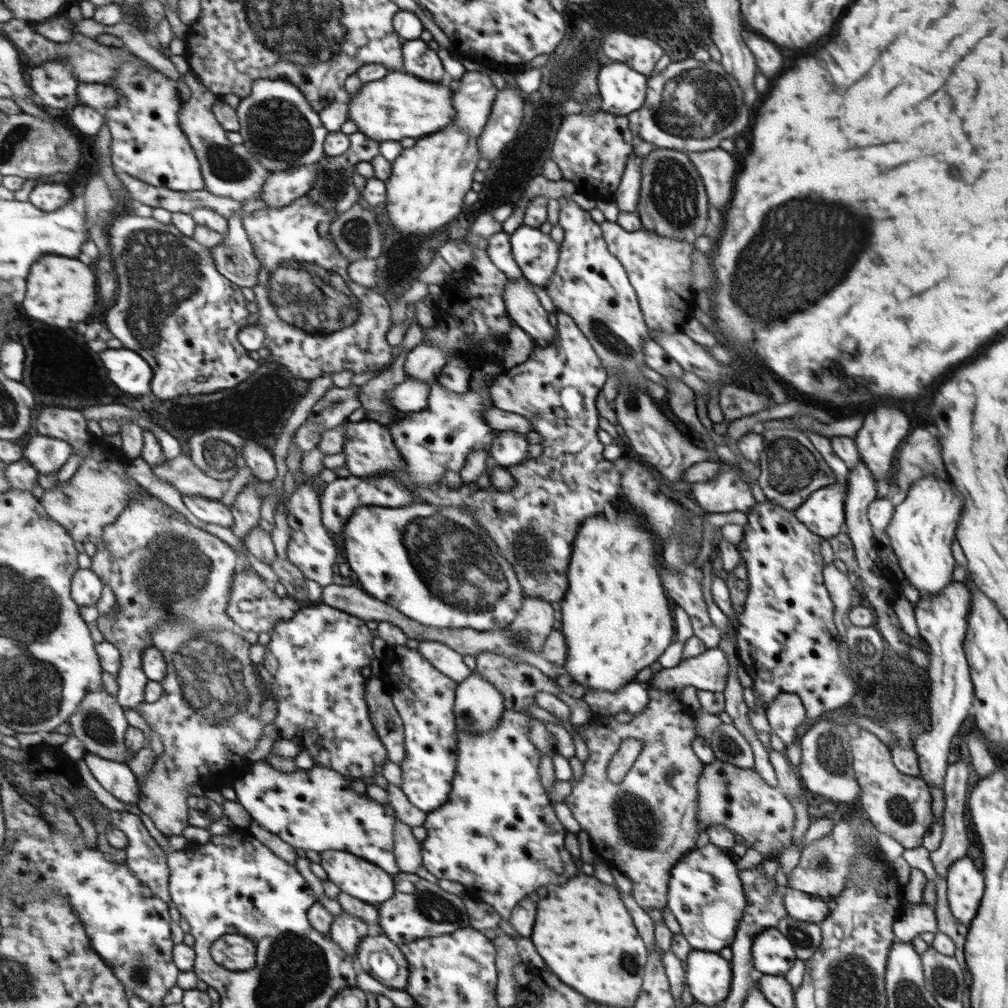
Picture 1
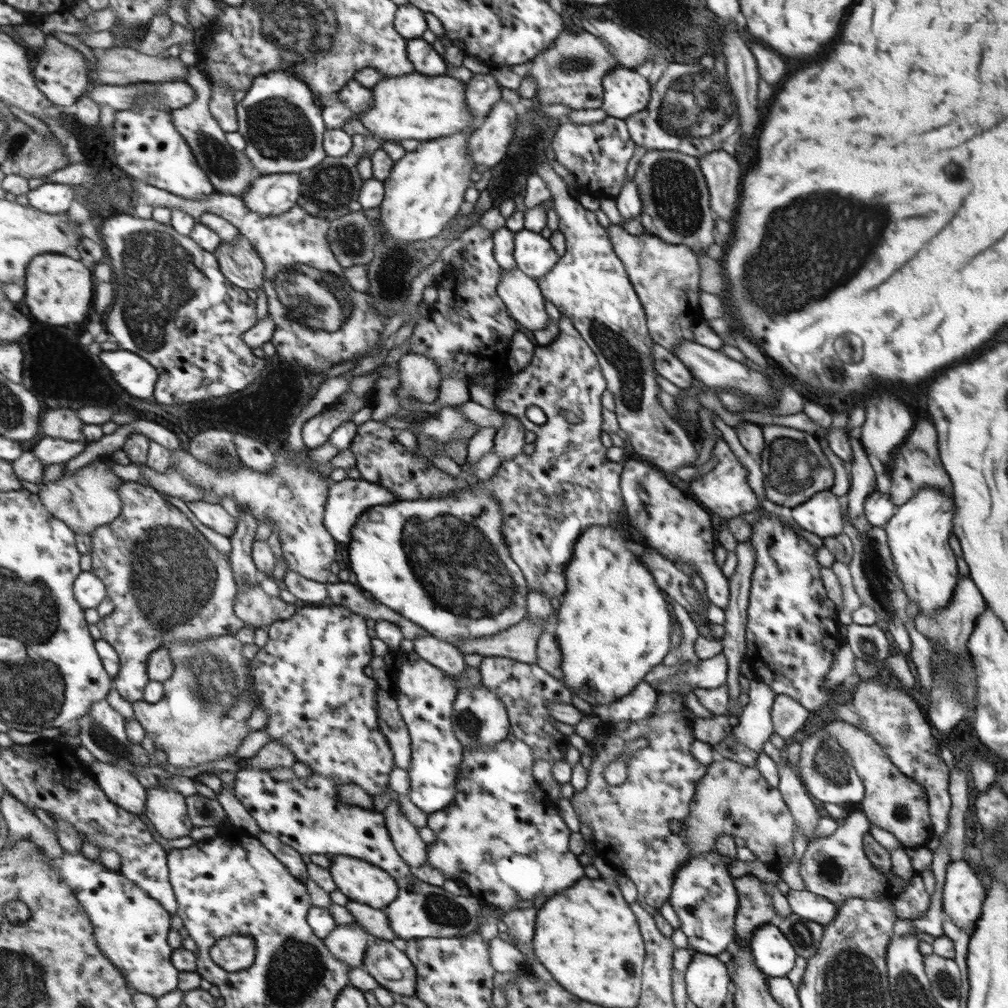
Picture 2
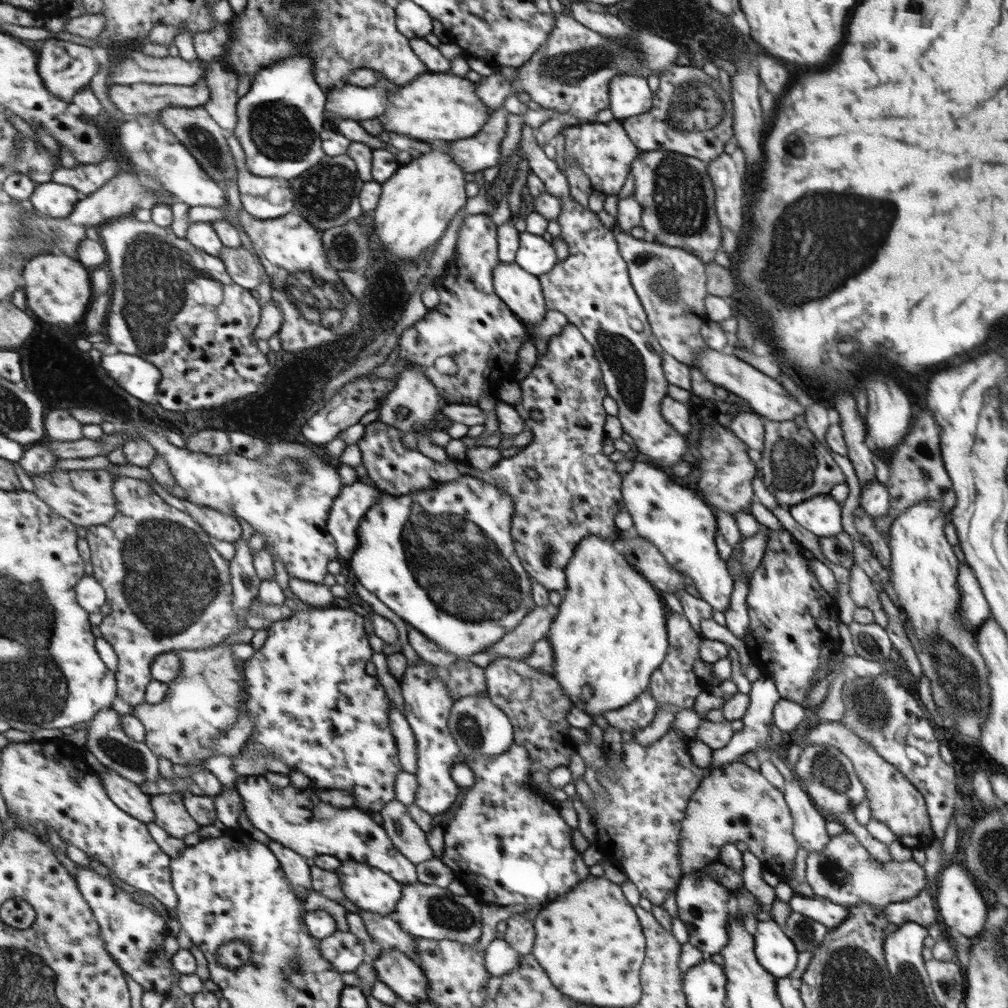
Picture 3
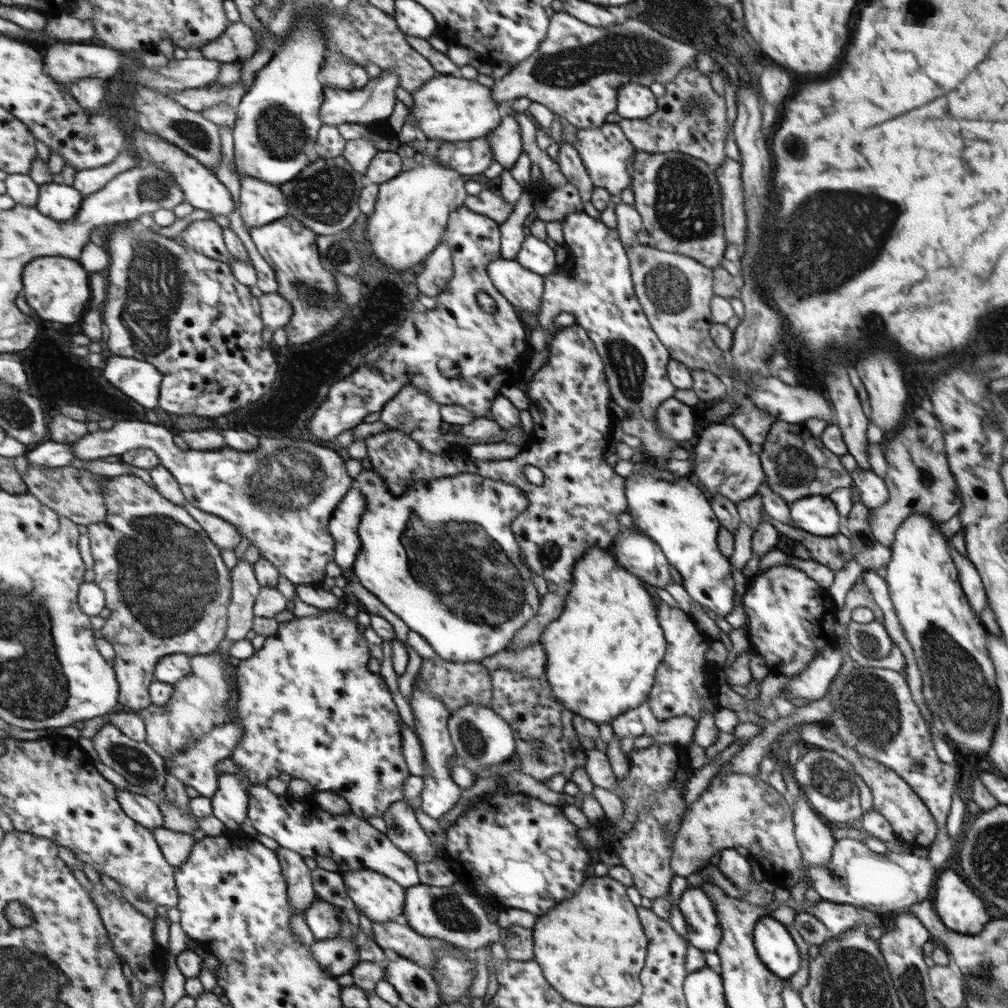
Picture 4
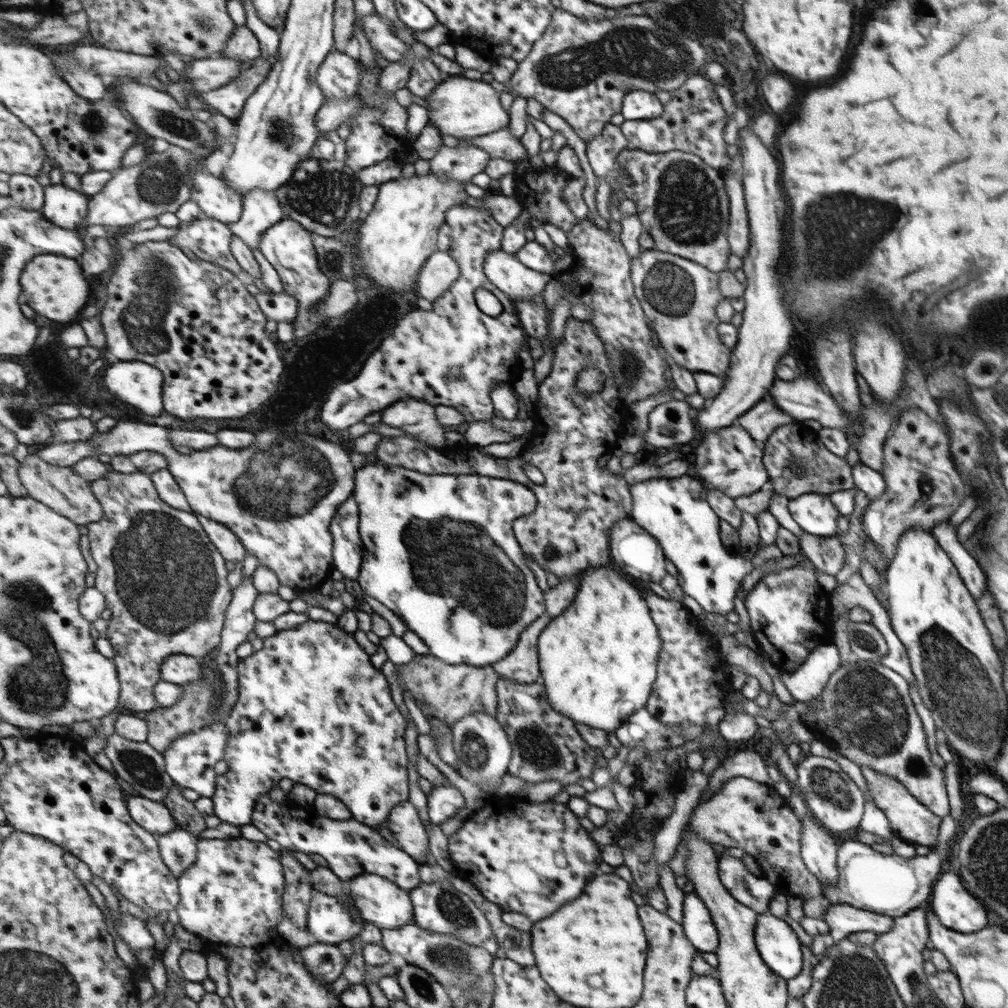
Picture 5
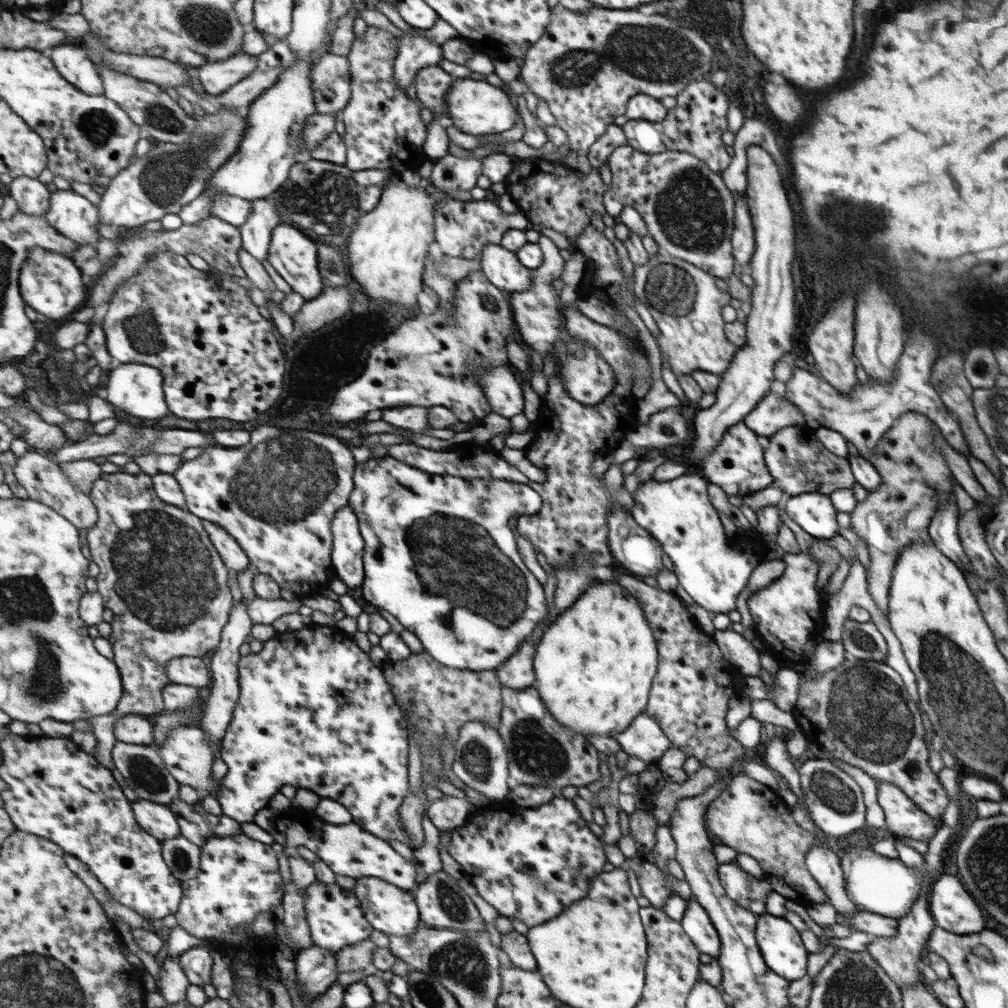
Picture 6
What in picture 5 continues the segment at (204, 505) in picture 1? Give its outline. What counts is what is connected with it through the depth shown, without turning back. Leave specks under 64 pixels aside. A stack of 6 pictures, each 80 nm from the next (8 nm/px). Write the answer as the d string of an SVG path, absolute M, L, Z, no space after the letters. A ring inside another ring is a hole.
M200 516L200 519L205 527L205 532L209 533L209 538L213 540L213 544L217 545L226 561L239 564L247 558L248 550L231 528L207 516Z

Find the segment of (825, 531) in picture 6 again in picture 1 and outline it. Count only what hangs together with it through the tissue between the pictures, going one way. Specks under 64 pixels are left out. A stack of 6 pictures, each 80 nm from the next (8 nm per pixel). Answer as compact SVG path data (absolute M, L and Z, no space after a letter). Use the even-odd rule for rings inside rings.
M834 482L813 491L806 502L792 510L793 515L805 528L822 539L828 539L837 535L843 526L843 498L846 494L846 485Z

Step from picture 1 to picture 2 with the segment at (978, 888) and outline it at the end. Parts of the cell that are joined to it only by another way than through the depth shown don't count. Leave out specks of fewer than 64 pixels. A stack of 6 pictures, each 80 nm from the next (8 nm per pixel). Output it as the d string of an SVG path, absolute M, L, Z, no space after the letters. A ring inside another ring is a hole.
M951 861L945 868L941 888L942 913L946 914L957 928L971 933L980 918L983 888L979 878L967 866L967 862Z

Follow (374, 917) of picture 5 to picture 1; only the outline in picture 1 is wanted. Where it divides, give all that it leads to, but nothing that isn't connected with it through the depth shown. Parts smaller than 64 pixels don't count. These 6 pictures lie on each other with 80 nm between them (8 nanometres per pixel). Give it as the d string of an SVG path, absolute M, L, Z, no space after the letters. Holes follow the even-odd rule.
M325 851L321 852L320 856L321 864L328 872L331 882L337 885L341 891L355 896L358 900L379 907L396 896L398 888L396 877L389 874L384 868L347 851Z

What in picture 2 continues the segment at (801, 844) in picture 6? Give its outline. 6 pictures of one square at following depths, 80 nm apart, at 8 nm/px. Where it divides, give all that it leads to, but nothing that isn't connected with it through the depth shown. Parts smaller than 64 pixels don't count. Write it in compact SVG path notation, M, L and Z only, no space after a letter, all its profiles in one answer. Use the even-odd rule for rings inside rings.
M718 759L706 766L707 772L699 781L691 810L687 816L685 843L688 858L704 852L713 852L717 837L737 837L746 841L757 860L770 871L778 873L782 864L793 854L793 827L795 821L788 806L781 800L783 794L772 788L755 767L743 766L731 760Z

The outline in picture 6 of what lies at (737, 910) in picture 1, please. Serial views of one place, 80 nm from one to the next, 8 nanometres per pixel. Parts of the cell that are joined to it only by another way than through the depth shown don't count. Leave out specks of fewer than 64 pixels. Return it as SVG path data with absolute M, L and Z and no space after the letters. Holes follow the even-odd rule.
M690 899L686 902L680 923L684 925L684 931L692 943L696 944L703 954L713 959L720 954L720 939L716 929L713 928L708 914L695 900Z

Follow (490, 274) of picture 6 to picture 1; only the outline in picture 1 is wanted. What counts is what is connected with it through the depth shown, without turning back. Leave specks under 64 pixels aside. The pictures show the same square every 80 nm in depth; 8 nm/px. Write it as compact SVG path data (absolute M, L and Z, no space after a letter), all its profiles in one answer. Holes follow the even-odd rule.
M526 277L510 280L507 284L504 300L509 317L513 323L535 338L538 344L556 343L559 340L558 328L553 330L549 322L549 312L541 306L539 296L531 285Z

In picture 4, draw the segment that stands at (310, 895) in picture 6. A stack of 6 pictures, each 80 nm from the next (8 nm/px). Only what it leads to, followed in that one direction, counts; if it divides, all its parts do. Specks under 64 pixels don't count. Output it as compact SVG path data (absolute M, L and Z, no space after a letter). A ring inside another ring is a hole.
M327 901L313 903L305 918L316 940L337 938L341 934L339 912L335 910L335 905Z

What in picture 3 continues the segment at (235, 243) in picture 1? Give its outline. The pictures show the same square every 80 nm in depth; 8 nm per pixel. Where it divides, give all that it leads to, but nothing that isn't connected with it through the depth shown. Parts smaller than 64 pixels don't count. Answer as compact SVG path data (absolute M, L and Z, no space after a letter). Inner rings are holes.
M225 246L220 257L227 264L226 267L233 280L243 288L251 291L261 284L266 266L260 261L257 254L251 254L242 246L239 248Z

